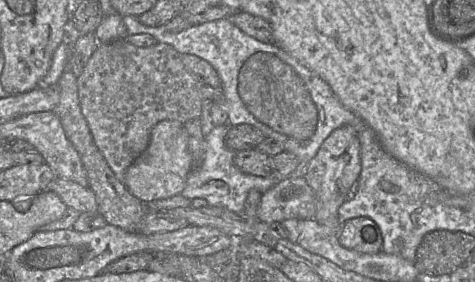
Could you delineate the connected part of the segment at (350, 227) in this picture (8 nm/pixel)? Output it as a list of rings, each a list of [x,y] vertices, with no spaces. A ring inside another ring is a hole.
[[[358,217],[340,225],[340,245],[363,254],[377,254],[382,251],[383,238],[377,224],[365,217]]]

